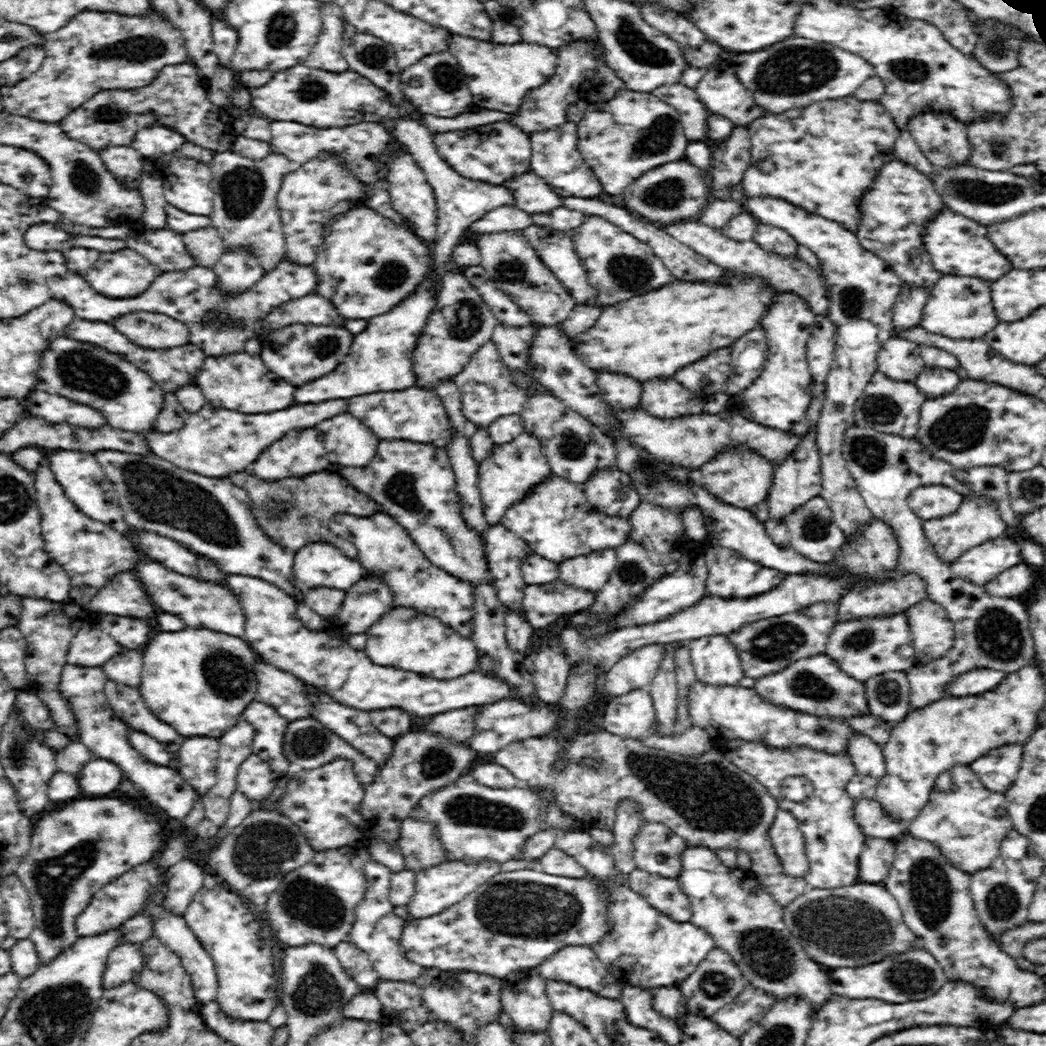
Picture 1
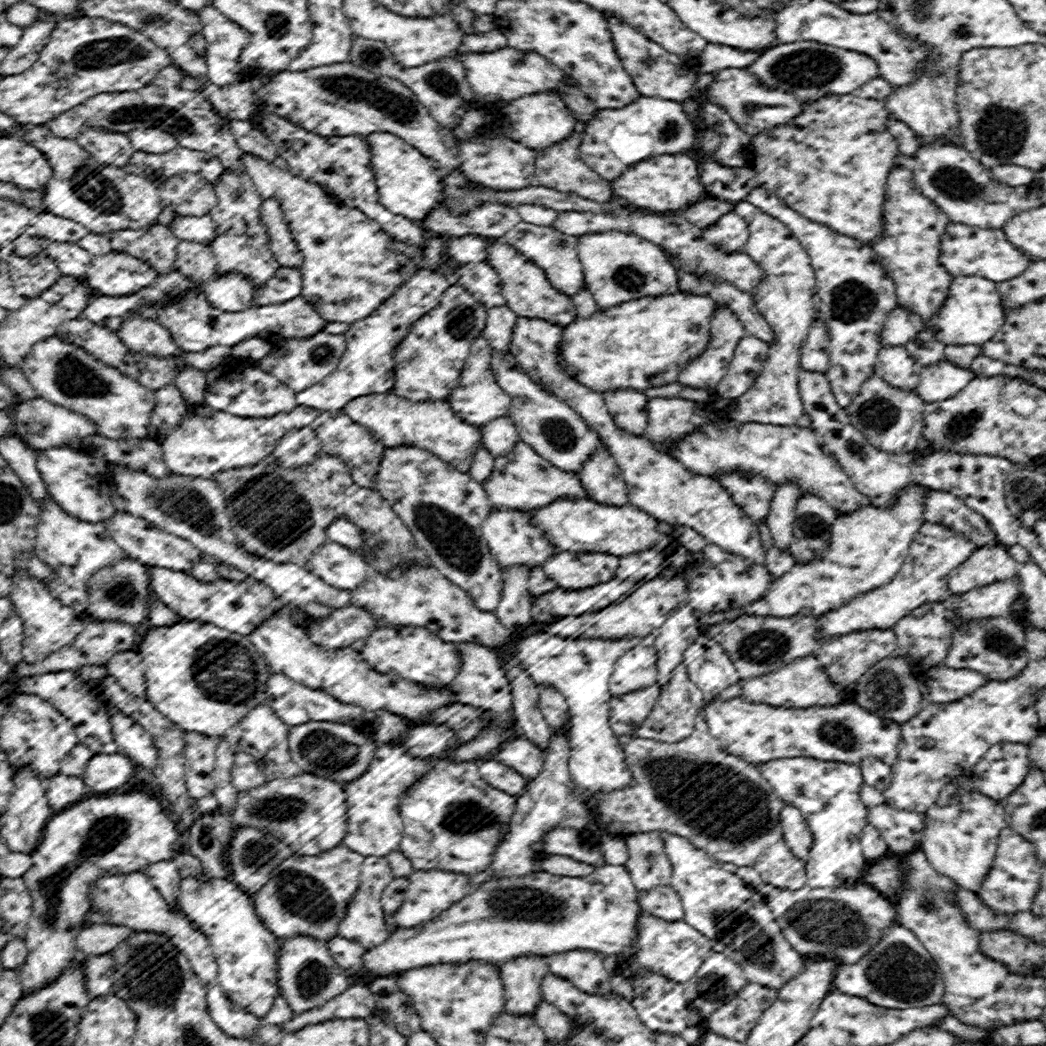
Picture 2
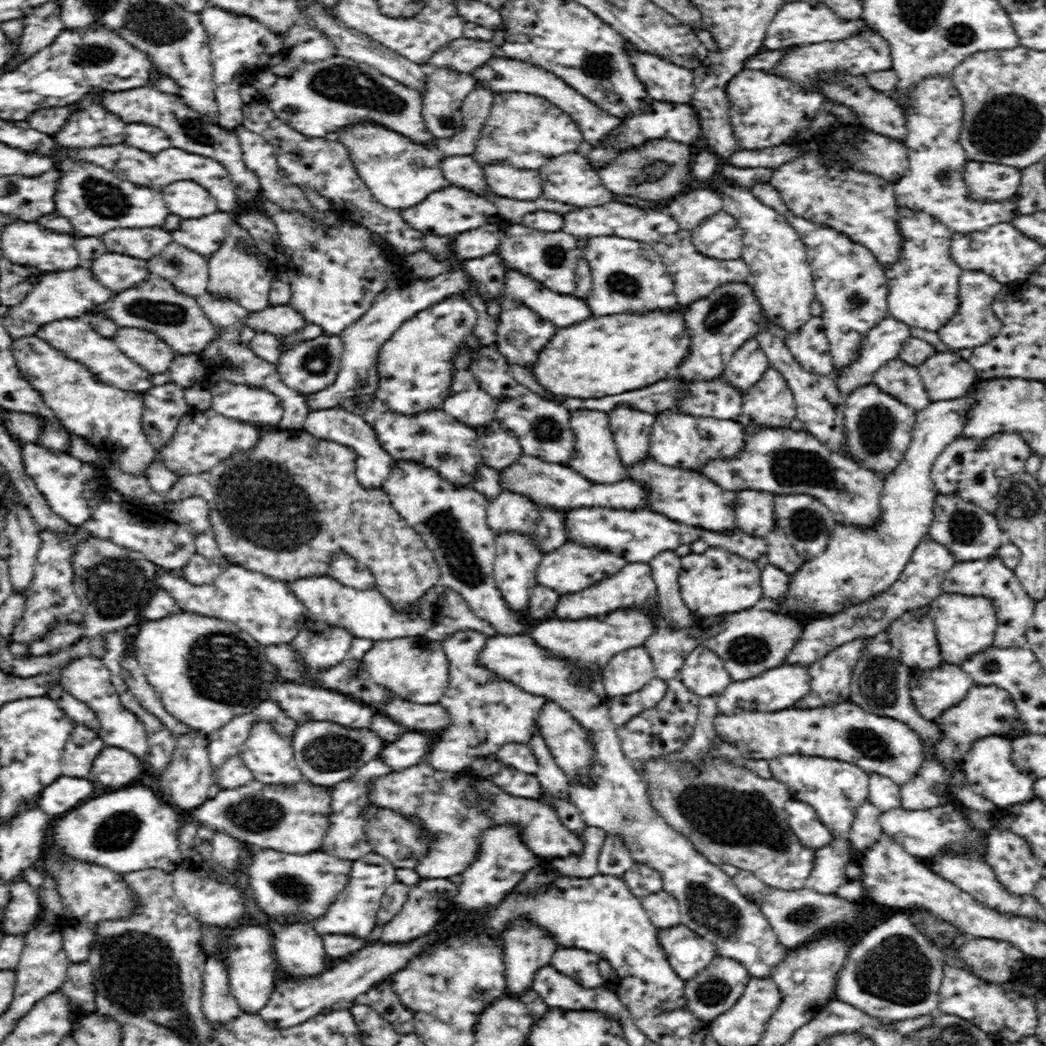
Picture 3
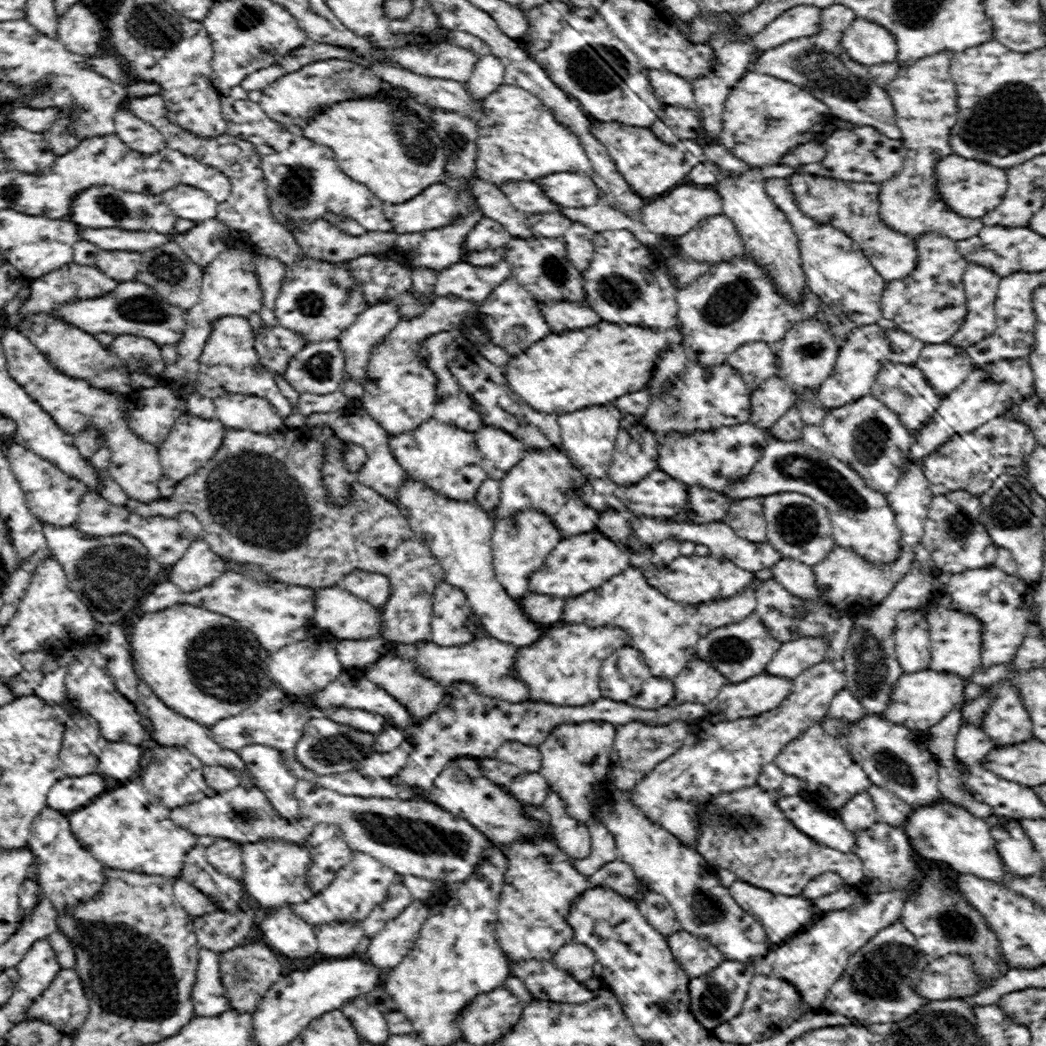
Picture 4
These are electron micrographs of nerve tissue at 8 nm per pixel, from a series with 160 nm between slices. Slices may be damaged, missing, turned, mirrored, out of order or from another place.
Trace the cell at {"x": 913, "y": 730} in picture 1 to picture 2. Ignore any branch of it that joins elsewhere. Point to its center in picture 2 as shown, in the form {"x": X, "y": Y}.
{"x": 945, "y": 741}

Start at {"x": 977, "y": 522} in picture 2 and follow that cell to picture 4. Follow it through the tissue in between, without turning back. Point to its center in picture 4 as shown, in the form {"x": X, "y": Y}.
{"x": 958, "y": 543}

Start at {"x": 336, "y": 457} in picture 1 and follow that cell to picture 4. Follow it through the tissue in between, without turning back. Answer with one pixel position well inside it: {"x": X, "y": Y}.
{"x": 383, "y": 473}

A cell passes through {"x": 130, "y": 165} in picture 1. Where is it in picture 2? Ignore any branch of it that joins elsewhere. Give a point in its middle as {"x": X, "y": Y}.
{"x": 114, "y": 149}

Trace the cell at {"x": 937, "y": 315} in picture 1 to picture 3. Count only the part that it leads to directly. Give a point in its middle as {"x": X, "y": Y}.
{"x": 975, "y": 325}

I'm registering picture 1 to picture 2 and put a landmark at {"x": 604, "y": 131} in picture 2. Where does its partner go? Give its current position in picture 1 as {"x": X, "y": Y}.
{"x": 604, "y": 131}

